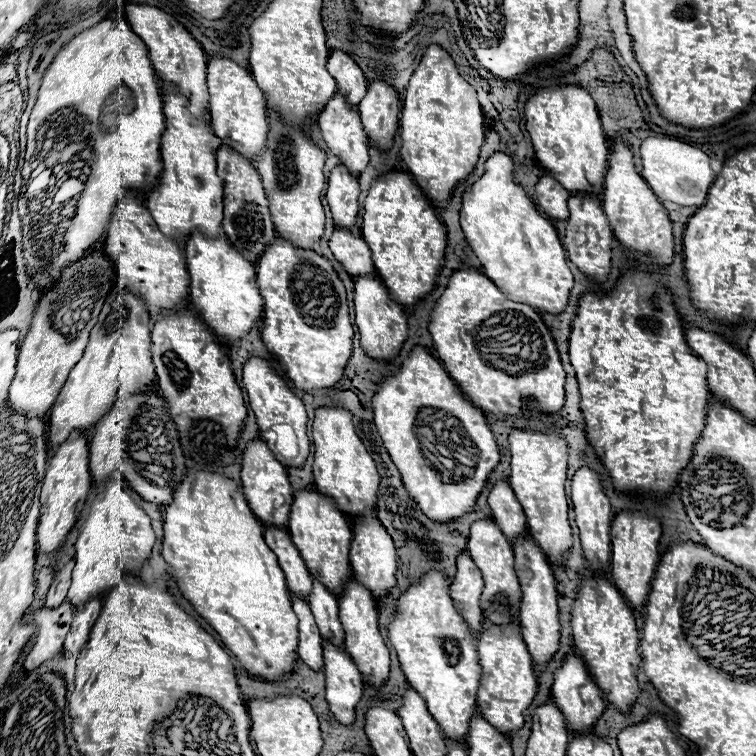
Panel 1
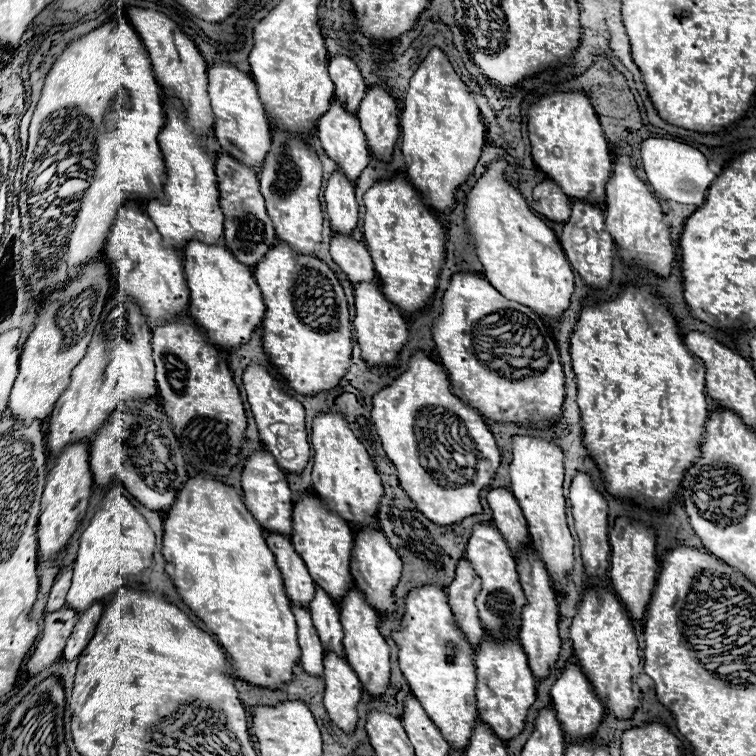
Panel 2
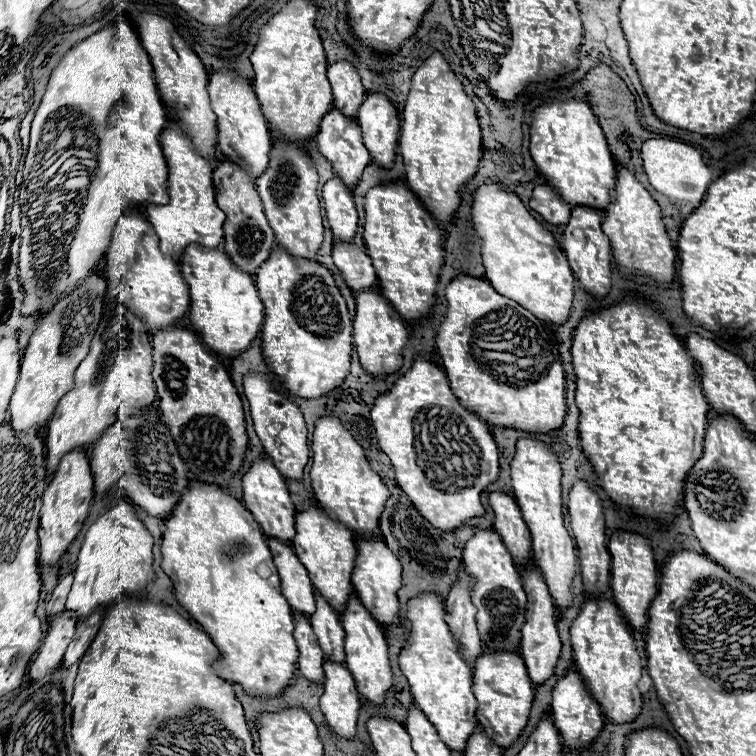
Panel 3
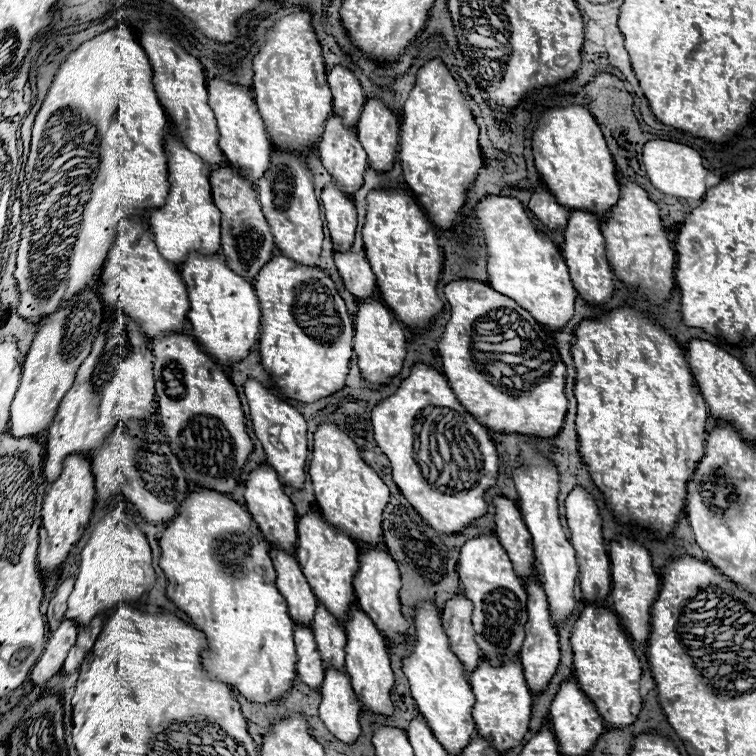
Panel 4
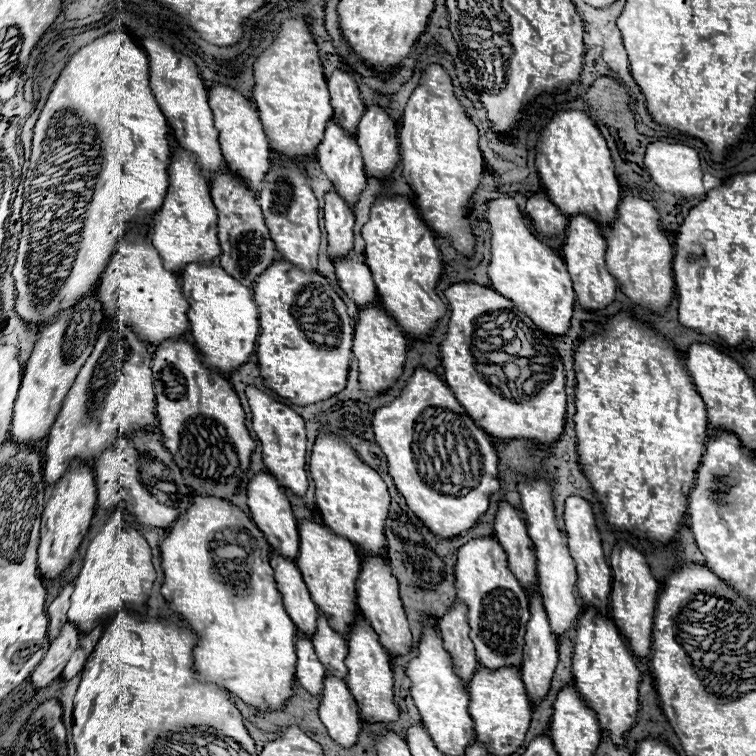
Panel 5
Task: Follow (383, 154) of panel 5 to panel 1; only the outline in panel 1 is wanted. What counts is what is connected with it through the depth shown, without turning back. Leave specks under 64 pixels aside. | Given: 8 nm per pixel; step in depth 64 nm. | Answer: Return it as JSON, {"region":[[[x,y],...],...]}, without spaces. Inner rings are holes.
{"region":[[[370,80],[366,96],[358,104],[358,112],[364,120],[364,130],[368,132],[370,142],[380,150],[388,150],[398,130],[398,92],[382,80]]]}

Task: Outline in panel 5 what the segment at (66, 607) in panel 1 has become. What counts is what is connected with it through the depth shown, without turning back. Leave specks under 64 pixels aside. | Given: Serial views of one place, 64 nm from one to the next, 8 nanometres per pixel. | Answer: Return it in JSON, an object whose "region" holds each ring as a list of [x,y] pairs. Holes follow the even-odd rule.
{"region":[[[64,624],[56,640],[50,642],[48,652],[44,654],[42,662],[32,672],[30,680],[36,688],[46,688],[52,680],[60,678],[66,662],[70,660],[72,652],[78,648],[78,630],[74,624]]]}

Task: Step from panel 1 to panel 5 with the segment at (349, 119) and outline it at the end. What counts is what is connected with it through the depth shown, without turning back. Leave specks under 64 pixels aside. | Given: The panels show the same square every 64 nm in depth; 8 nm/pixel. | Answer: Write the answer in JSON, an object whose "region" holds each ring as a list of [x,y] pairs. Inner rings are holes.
{"region":[[[330,120],[326,124],[324,140],[318,144],[316,158],[332,180],[336,192],[354,206],[366,186],[364,160],[354,134],[348,134],[336,124],[336,120]]]}

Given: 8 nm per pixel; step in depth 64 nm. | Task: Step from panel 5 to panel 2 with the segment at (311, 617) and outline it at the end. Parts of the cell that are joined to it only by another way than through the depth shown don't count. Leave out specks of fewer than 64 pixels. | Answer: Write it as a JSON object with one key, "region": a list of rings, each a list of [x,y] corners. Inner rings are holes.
{"region":[[[266,532],[266,544],[276,556],[276,564],[282,572],[288,598],[292,600],[292,604],[304,604],[308,608],[308,604],[312,602],[312,592],[316,584],[310,578],[304,560],[292,548],[290,538],[276,532]]]}

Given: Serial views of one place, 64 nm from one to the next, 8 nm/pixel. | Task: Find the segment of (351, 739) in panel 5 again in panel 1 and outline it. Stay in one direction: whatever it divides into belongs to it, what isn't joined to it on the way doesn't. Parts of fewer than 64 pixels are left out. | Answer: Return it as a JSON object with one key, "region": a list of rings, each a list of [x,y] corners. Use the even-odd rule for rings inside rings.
{"region":[[[324,642],[324,674],[326,674],[326,700],[330,712],[342,724],[354,722],[354,708],[362,696],[362,672],[352,662],[344,648]]]}

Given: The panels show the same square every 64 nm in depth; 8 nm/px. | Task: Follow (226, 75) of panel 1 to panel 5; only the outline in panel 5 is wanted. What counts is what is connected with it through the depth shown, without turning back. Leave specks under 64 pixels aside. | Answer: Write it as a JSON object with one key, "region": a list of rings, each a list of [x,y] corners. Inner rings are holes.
{"region":[[[216,84],[210,88],[210,108],[214,112],[214,122],[220,132],[220,146],[228,162],[228,168],[236,176],[244,178],[244,182],[252,190],[260,190],[264,174],[270,168],[270,144],[262,130],[262,122],[258,118],[254,104],[246,96],[242,96],[238,90]]]}

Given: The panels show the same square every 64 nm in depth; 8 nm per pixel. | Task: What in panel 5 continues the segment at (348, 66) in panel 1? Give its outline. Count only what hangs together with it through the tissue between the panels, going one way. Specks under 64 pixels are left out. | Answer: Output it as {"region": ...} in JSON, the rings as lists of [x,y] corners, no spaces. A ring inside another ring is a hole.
{"region":[[[334,70],[332,76],[328,78],[328,90],[332,96],[332,108],[336,120],[340,120],[340,124],[344,124],[344,128],[348,128],[348,132],[354,134],[366,110],[364,102],[360,100],[360,90],[356,80],[348,72]]]}

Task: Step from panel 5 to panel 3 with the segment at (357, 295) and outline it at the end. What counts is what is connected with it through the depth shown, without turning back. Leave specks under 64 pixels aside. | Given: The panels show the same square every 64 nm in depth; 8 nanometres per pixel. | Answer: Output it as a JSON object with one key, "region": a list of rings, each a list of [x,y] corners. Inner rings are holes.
{"region":[[[334,242],[332,248],[334,264],[340,268],[346,284],[356,292],[356,288],[368,288],[376,282],[376,272],[372,260],[364,248],[358,248],[352,242]]]}

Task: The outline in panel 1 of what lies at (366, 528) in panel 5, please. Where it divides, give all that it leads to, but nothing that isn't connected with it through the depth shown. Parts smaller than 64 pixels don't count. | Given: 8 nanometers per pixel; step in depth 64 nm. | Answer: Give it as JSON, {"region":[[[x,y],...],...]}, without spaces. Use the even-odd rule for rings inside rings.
{"region":[[[320,406],[312,424],[314,440],[314,484],[326,496],[336,500],[336,506],[350,516],[364,516],[376,504],[380,476],[372,456],[354,430],[352,414],[336,406]]]}

